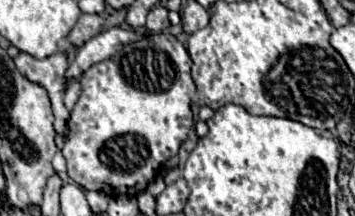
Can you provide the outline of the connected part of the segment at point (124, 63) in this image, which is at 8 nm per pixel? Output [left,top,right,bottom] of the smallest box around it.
[62,35,196,197]

